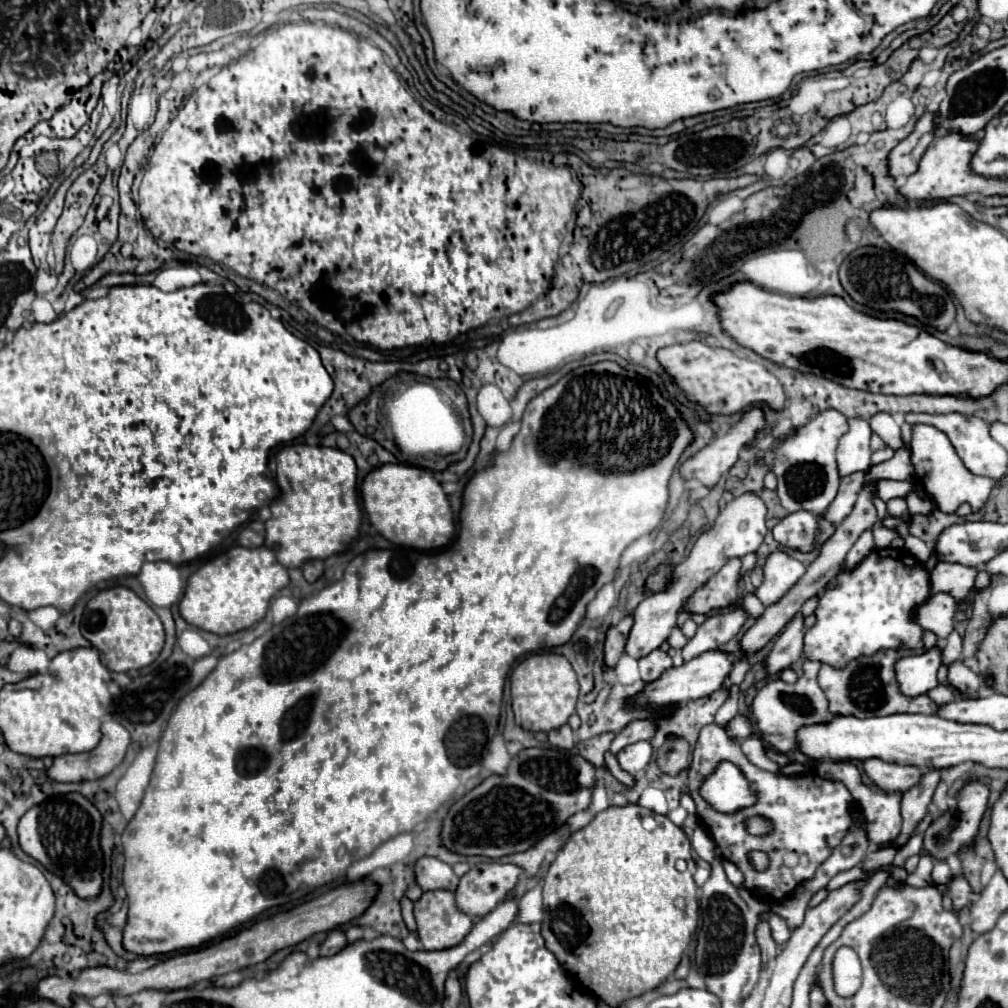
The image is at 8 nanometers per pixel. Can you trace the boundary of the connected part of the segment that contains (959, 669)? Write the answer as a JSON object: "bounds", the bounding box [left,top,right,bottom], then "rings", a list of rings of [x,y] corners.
{"bounds":[948,662,982,698],"rings":[[[954,662],[948,670],[948,682],[956,690],[960,690],[962,698],[978,698],[982,688],[982,678],[966,668],[962,662]]]}

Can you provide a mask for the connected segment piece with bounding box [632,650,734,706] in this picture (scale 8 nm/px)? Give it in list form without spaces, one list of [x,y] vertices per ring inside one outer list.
[[[704,652],[702,656],[684,662],[678,668],[670,668],[666,670],[660,678],[656,678],[656,682],[648,682],[644,686],[644,690],[640,694],[636,694],[636,698],[632,702],[636,702],[636,706],[666,706],[666,704],[682,704],[688,700],[696,700],[702,696],[708,696],[716,690],[720,690],[724,678],[730,674],[730,670],[734,668],[734,658],[730,654],[724,652]]]

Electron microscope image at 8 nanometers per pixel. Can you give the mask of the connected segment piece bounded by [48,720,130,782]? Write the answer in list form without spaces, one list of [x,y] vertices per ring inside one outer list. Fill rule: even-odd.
[[[110,720],[102,724],[100,744],[82,754],[64,754],[54,758],[48,776],[56,782],[84,782],[110,774],[126,756],[130,746],[130,732],[120,722]]]

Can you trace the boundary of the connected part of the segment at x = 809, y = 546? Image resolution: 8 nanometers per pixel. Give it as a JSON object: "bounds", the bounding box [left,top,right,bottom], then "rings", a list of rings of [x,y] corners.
{"bounds":[774,510,820,552],"rings":[[[798,510],[782,518],[774,528],[774,540],[784,548],[796,548],[800,552],[812,552],[816,544],[816,532],[820,524],[816,514],[808,514],[808,510]]]}

